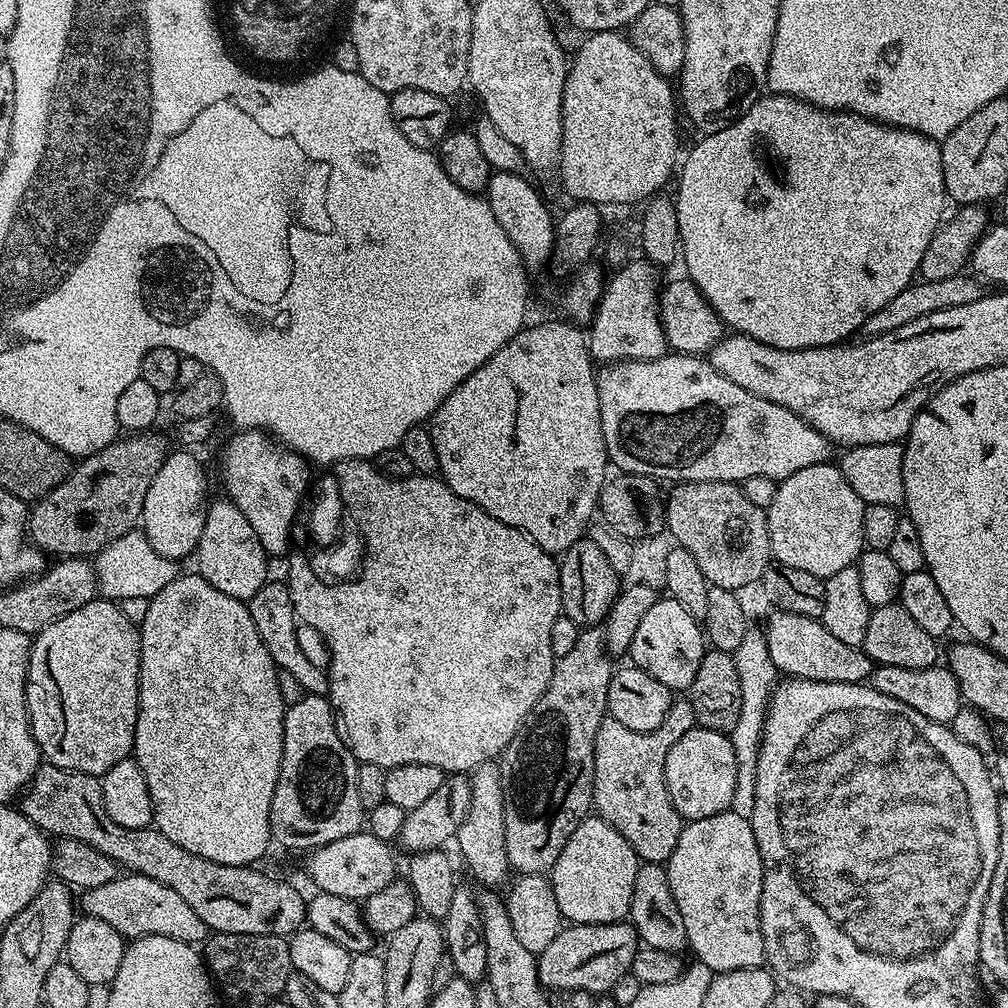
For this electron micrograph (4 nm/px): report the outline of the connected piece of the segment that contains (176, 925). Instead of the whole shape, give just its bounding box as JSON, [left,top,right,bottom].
[81,873,210,944]

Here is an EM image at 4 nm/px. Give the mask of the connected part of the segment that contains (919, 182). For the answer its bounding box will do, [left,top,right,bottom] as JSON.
[674,94,946,350]

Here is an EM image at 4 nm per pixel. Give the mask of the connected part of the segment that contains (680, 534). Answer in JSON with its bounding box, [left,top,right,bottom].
[664,480,774,590]

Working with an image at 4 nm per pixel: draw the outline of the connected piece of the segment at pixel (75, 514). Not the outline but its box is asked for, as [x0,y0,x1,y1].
[28,433,170,558]

